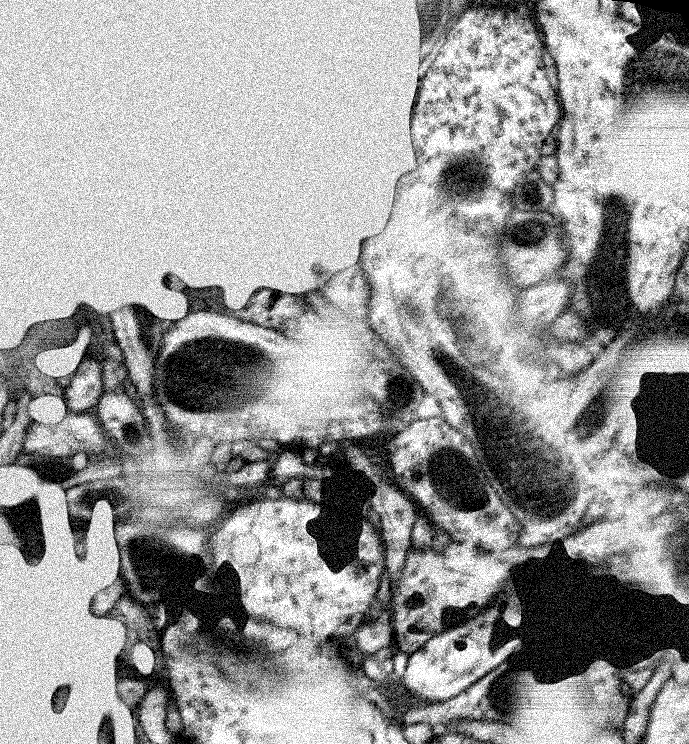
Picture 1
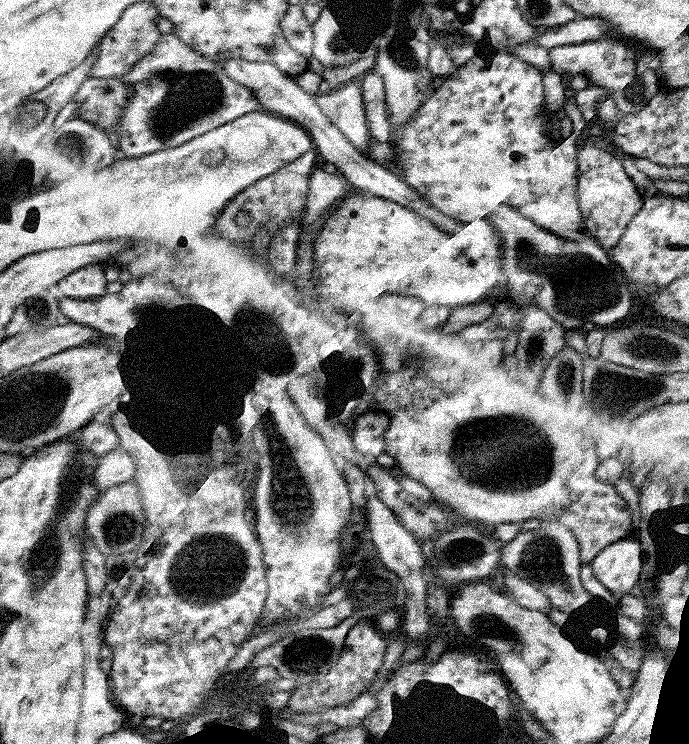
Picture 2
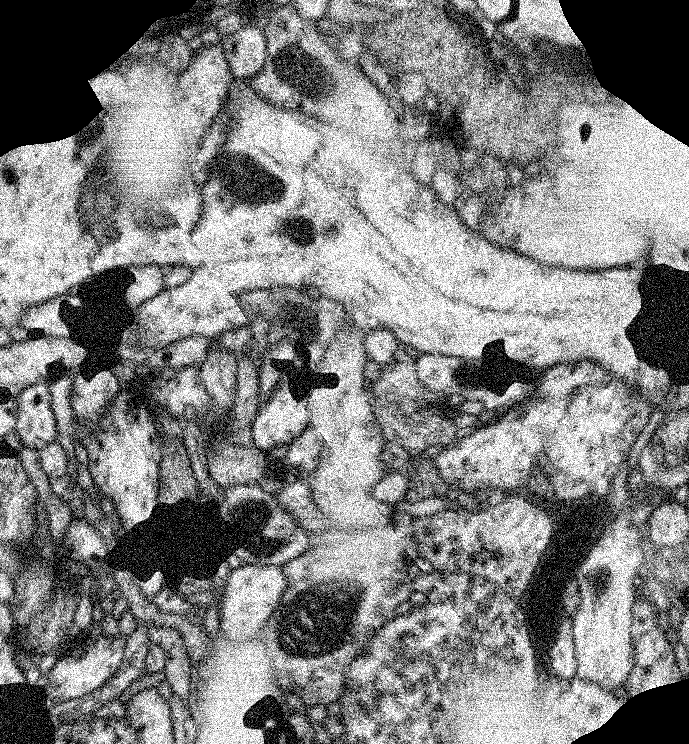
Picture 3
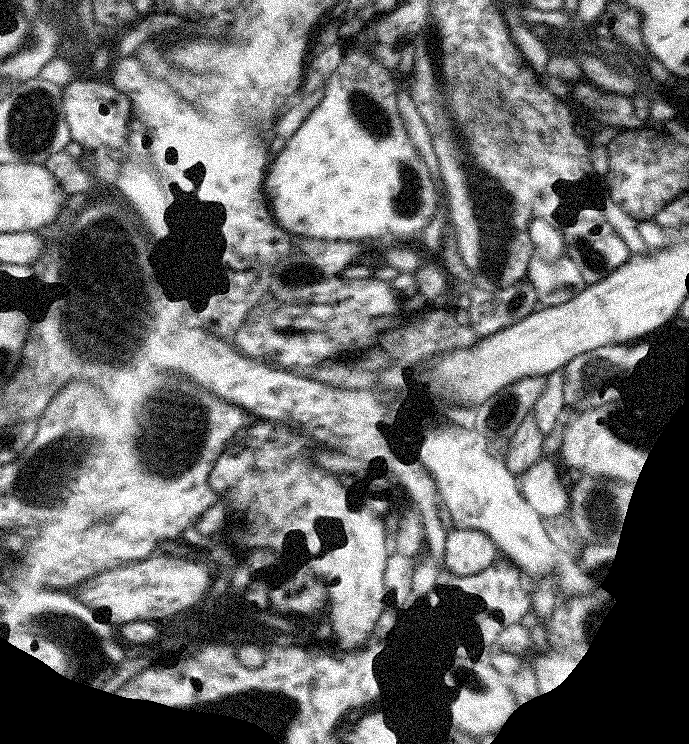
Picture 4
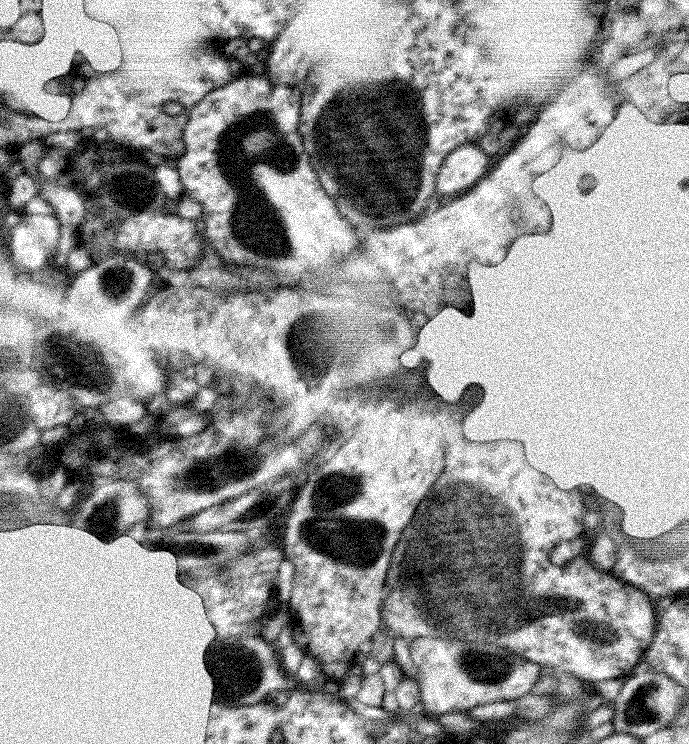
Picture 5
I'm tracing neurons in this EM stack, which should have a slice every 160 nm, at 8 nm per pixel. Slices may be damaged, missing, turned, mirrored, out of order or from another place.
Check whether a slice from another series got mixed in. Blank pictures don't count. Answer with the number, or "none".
3

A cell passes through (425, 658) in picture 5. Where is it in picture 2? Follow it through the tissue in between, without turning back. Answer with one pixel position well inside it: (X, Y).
(239, 19)

